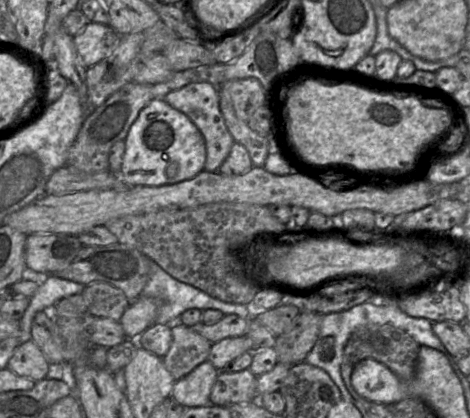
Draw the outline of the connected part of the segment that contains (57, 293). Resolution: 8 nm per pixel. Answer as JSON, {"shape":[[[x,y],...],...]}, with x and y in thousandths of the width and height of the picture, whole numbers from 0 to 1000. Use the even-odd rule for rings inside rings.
{"shape":[[[100,656],[85,665],[85,684],[64,713],[64,727],[43,766],[43,821],[66,811],[66,782],[81,746],[111,742],[132,713],[174,703],[181,682],[132,667],[117,656]]]}

